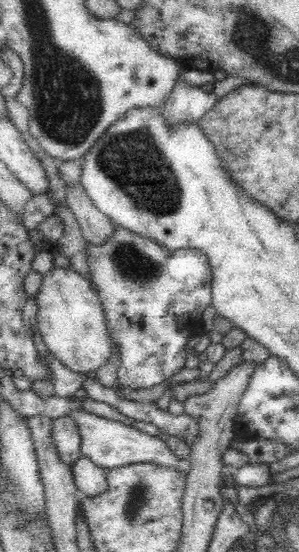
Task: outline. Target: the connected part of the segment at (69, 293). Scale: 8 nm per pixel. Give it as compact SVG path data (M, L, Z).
M54 267L42 274L35 300L38 304L39 332L49 351L70 371L94 375L110 357L111 344L102 302L91 281L72 269Z

